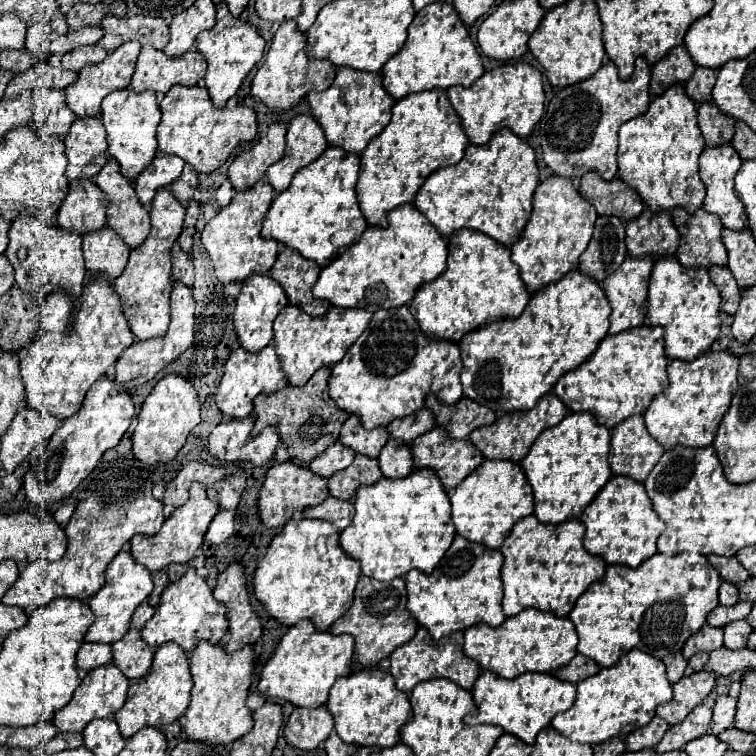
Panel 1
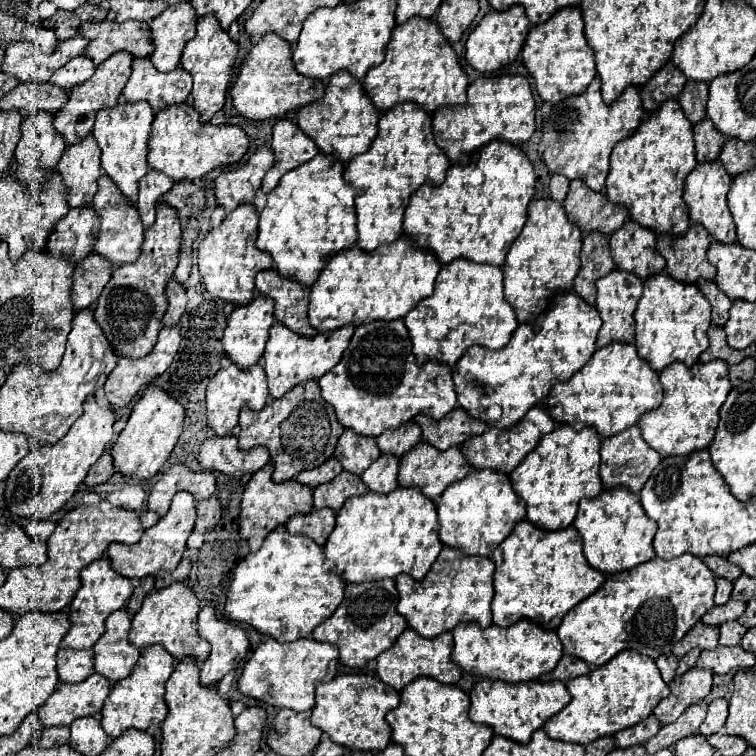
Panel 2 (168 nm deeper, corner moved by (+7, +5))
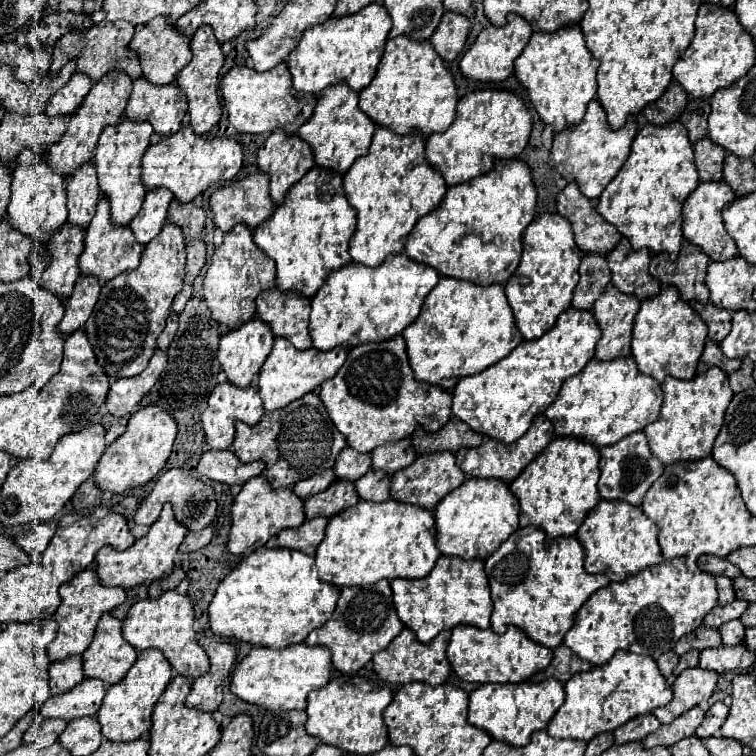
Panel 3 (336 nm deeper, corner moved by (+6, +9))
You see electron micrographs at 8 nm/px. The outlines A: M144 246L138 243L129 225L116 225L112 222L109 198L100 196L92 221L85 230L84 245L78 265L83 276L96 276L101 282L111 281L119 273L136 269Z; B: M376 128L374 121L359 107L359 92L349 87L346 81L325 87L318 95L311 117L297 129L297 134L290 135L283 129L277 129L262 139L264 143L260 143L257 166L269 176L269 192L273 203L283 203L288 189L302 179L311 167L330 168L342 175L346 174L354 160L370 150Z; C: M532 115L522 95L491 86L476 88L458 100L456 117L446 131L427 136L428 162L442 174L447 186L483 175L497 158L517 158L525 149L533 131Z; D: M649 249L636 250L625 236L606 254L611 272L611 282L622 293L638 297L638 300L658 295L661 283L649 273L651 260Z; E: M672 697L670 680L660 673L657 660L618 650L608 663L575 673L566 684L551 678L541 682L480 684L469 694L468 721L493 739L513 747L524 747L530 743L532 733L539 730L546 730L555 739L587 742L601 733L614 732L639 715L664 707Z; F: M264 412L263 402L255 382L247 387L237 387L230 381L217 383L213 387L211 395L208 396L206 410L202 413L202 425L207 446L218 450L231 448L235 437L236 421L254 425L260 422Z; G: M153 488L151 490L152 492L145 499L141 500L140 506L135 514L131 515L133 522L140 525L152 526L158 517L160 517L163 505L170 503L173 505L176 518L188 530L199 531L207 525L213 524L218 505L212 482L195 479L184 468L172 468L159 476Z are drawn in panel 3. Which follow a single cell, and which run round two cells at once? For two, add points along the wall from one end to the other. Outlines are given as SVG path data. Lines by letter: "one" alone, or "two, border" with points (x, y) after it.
A: one
B: two, border (297, 133), (309, 144), (315, 165)
C: one
D: one
E: two, border (564, 684), (564, 700), (551, 717), (546, 729)
F: one
G: one

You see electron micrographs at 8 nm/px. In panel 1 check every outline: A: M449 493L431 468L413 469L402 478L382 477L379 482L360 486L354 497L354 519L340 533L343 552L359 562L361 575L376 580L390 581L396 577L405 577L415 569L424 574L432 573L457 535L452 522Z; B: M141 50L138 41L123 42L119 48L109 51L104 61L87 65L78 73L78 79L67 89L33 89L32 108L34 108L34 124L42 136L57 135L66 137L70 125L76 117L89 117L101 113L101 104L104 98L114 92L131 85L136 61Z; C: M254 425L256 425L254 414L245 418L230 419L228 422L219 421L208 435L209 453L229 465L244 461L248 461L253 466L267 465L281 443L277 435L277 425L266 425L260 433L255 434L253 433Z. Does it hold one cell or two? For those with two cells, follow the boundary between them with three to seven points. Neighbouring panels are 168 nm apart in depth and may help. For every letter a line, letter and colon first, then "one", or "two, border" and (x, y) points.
A: one
B: two, border (63, 89), (67, 106), (77, 116)
C: one

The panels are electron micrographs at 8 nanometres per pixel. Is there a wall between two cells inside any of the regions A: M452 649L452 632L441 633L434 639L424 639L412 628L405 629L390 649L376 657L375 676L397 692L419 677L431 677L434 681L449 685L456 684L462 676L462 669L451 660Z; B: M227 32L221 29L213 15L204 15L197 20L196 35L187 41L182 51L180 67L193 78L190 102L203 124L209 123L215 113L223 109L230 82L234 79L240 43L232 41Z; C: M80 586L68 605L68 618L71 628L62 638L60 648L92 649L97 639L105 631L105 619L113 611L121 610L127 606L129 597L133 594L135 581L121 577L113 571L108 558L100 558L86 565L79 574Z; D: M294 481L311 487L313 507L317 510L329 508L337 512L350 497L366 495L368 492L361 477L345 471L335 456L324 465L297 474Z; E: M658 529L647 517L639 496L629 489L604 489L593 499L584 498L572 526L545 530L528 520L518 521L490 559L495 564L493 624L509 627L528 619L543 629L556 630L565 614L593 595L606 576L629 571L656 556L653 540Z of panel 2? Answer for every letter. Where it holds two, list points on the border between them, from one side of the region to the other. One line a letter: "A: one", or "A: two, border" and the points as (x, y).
A: one
B: one
C: one
D: two, border (344, 470), (330, 480), (318, 484), (312, 490)
E: two, border (571, 526), (576, 530), (581, 539), (581, 548), (585, 559), (595, 569), (606, 575)

